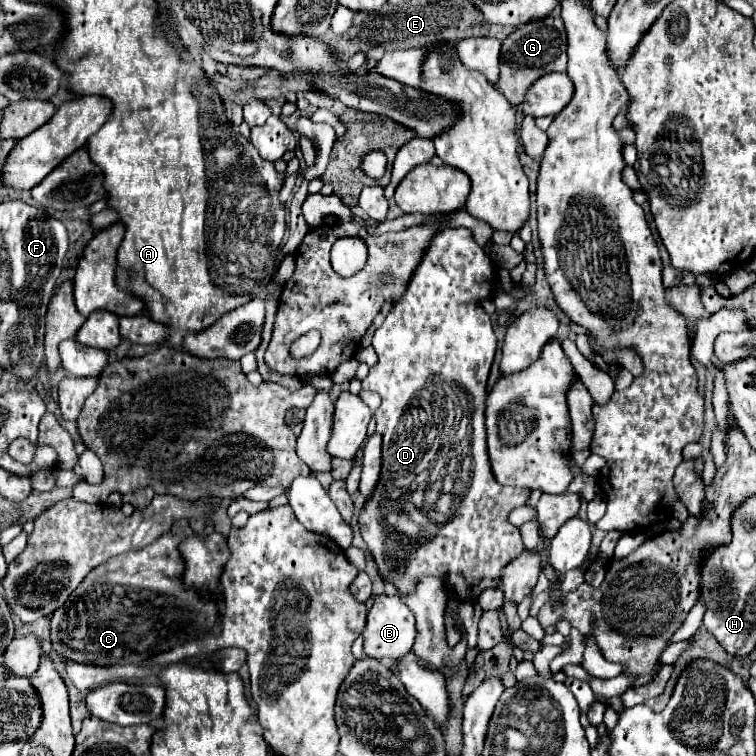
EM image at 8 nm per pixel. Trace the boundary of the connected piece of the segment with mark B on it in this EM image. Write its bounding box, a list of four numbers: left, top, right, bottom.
[363,594,415,660]

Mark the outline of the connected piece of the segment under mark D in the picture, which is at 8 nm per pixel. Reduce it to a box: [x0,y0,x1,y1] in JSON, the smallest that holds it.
[359,228,529,602]

